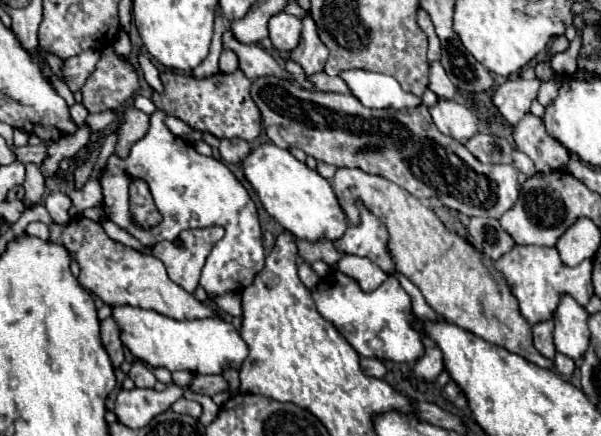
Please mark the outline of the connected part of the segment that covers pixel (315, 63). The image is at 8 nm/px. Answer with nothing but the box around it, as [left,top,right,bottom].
[290,16,328,76]

